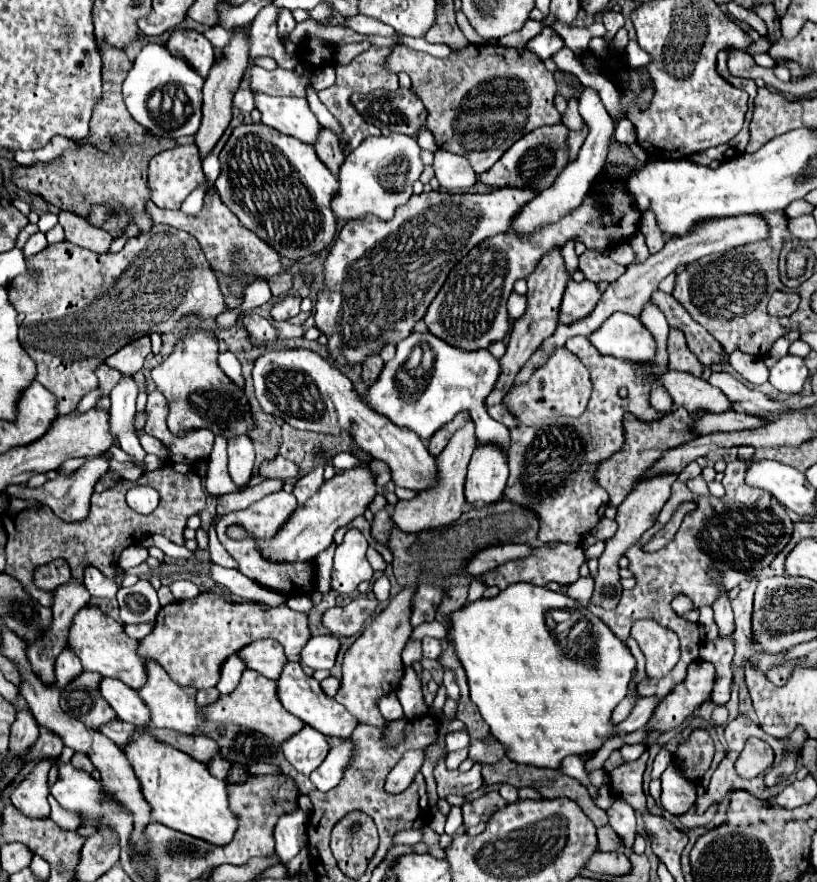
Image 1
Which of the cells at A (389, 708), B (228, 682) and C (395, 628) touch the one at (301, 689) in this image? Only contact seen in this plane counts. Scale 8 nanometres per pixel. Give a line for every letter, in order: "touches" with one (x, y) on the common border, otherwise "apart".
A: apart
B: apart
C: touches (347, 709)

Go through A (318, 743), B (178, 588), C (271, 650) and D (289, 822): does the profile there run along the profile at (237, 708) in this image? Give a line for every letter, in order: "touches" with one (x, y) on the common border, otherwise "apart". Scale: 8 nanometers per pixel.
A: touches (293, 734)
B: apart
C: touches (262, 674)
D: apart

